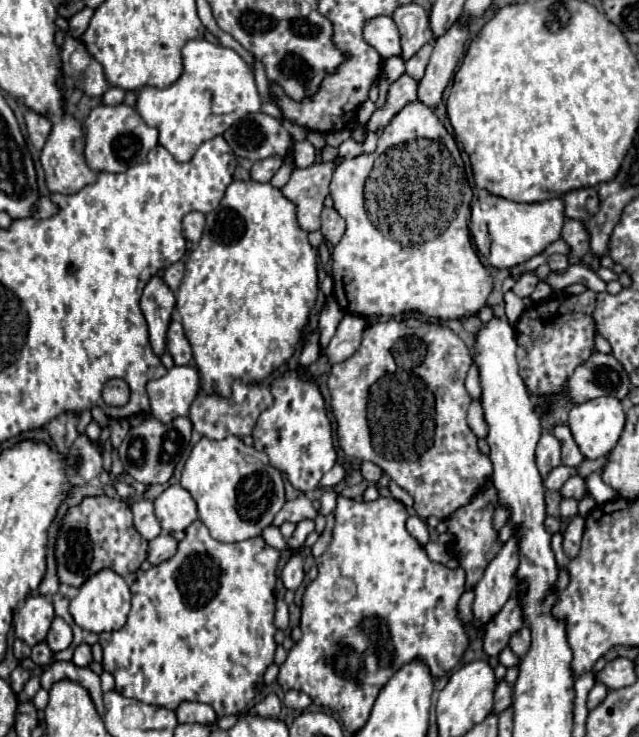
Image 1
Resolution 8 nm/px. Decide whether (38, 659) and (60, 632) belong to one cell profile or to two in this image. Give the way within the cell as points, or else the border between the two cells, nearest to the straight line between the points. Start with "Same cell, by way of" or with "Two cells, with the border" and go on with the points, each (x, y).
Two cells, with the border (46, 642), (46, 644), (51, 648), (51, 651), (54, 654)

